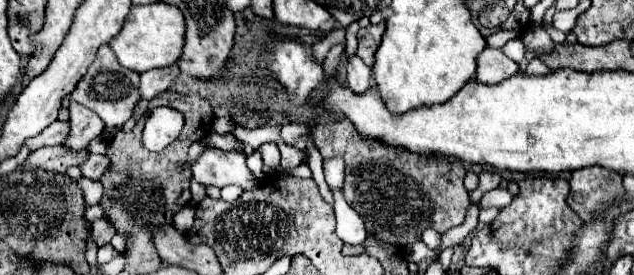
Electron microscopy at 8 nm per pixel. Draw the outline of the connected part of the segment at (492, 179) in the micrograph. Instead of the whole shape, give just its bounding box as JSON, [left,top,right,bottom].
[471,171,503,203]

